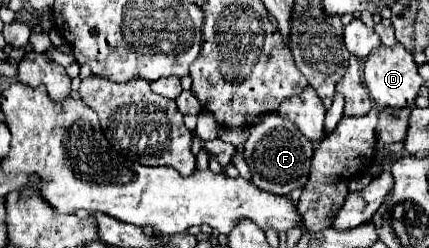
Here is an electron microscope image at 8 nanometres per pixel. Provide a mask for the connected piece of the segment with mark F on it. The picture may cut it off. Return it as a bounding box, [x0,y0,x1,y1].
[245,112,313,190]

